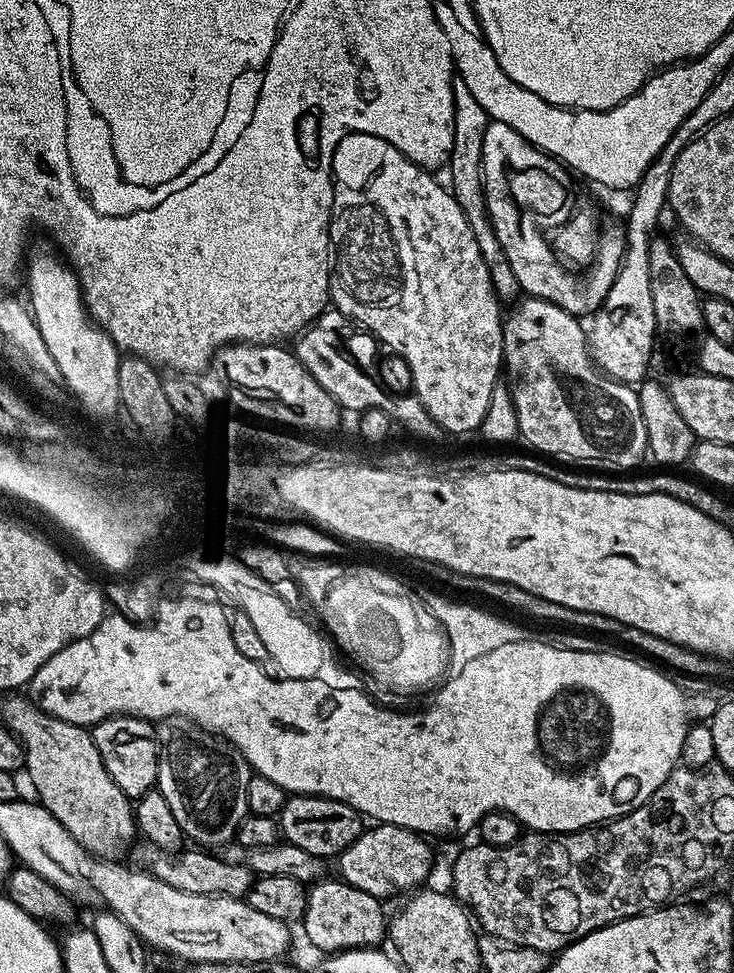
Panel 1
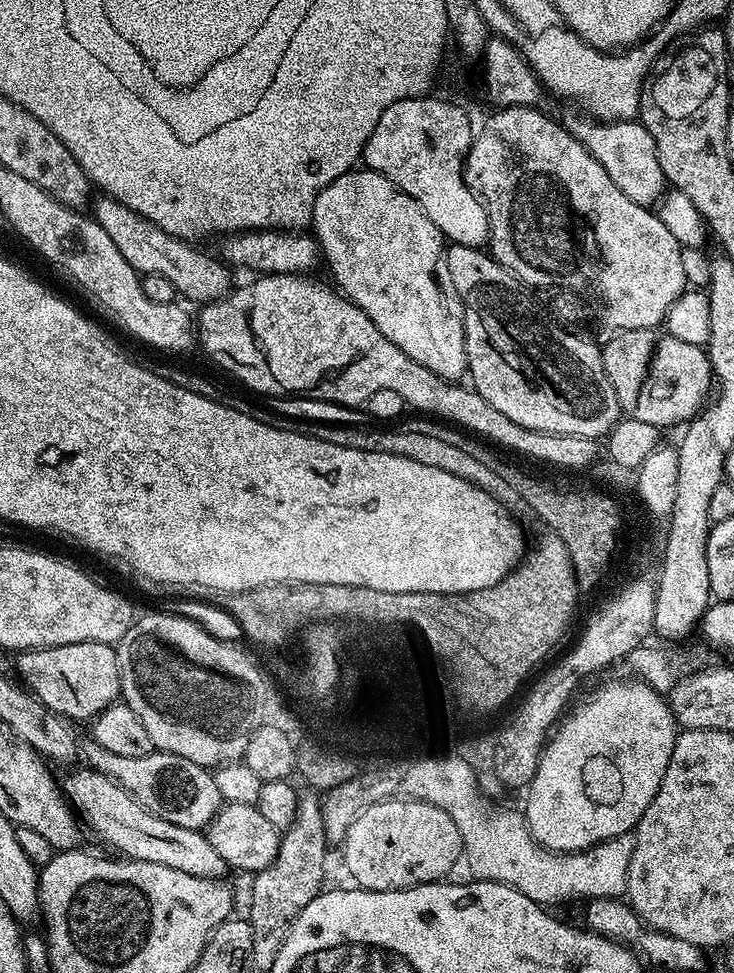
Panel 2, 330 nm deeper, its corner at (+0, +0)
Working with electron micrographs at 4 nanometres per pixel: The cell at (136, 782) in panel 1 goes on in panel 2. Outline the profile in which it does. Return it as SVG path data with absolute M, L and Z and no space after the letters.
M74 642L66 646L31 648L15 657L14 672L32 695L54 710L57 716L69 721L91 721L93 716L106 710L106 706L117 703L120 696L116 650L113 645L102 642Z

